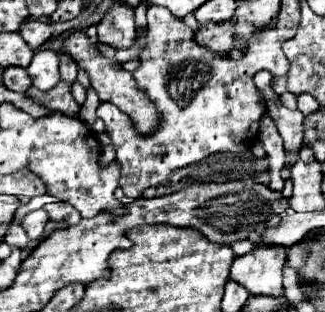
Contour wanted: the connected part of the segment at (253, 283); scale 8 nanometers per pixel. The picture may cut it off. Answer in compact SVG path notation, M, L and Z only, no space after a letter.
M255 247L251 253L237 257L231 265L231 279L251 295L283 295L281 269L285 265L283 247Z

